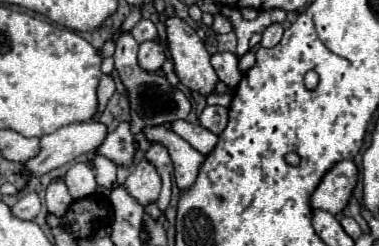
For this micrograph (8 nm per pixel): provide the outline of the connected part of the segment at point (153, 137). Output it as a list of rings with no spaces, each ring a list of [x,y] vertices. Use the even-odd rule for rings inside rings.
[[[145,127],[143,135],[147,141],[161,143],[169,149],[169,155],[173,159],[176,185],[179,189],[189,189],[195,183],[199,167],[205,161],[205,157],[167,127]]]

